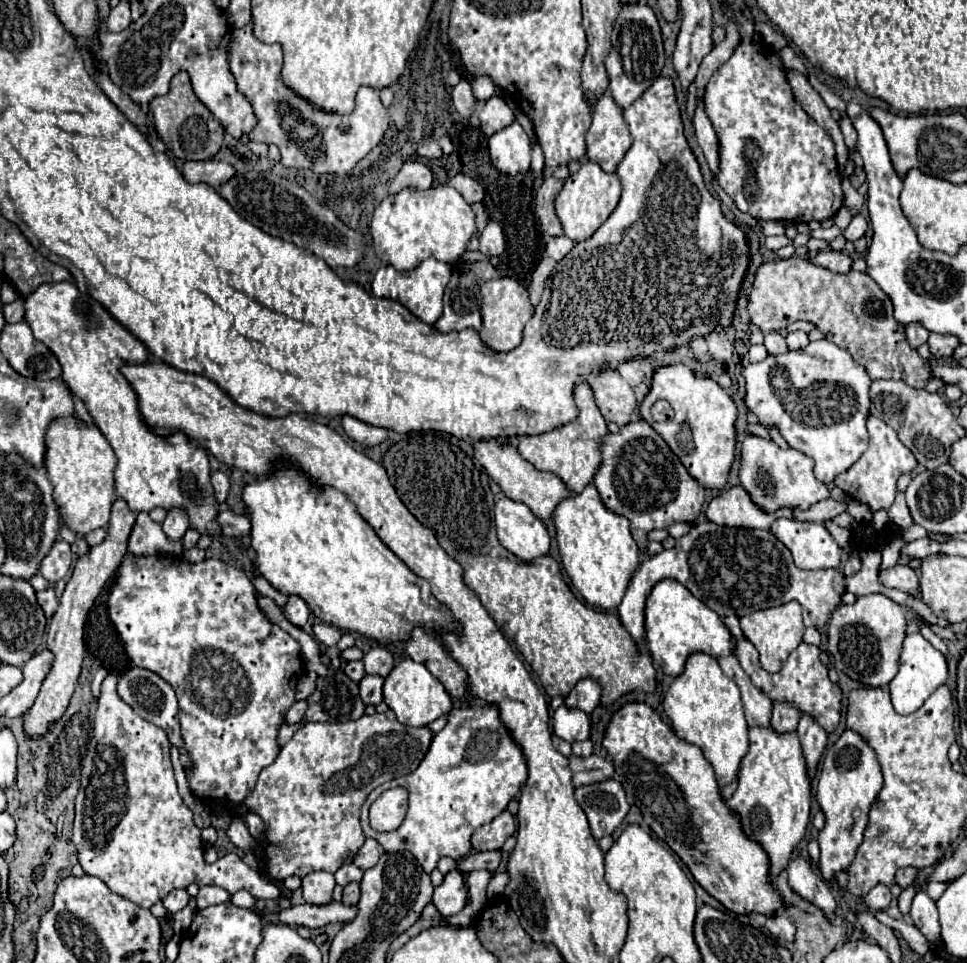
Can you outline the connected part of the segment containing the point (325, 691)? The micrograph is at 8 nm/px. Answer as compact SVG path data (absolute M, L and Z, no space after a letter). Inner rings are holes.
M343 671L335 675L317 677L315 691L307 697L309 709L305 719L313 723L345 723L359 719L365 705L359 697L359 685L349 681Z

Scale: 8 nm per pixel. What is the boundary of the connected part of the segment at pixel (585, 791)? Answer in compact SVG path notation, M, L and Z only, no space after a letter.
M607 779L587 787L577 787L575 799L585 811L595 839L605 837L607 829L611 835L629 811L625 791L615 779Z

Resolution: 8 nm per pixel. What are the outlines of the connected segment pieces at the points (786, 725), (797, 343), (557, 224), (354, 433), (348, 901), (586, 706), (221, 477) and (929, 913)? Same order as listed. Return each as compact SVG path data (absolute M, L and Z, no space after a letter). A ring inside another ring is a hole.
M773 701L773 715L771 715L771 727L777 731L795 731L797 721L801 713L795 705L787 701Z
M793 331L793 333L787 335L787 347L789 347L791 351L795 351L795 349L803 349L805 345L809 345L807 333L803 333L803 331Z
M547 177L535 195L534 215L540 230L543 234L554 237L563 235L561 221L553 209L553 201L555 201L557 193L561 191L561 187L563 187L563 181L559 181L555 177Z
M343 415L343 429L353 441L357 441L361 445L379 445L387 439L387 433L389 433L383 427L367 425L367 423L351 417L351 415Z
M349 883L345 889L343 889L343 903L345 905L357 905L359 901L359 883Z
M583 679L567 695L565 707L569 707L569 709L581 709L581 711L585 711L589 715L597 707L599 697L601 697L601 687L597 685L597 681Z
M221 471L213 473L213 475L211 475L211 485L213 485L213 489L215 489L215 499L217 499L217 503L223 505L225 499L227 499L227 491L229 491L229 479L227 479L227 475L221 473Z
M917 893L911 903L911 919L913 925L927 937L929 945L933 947L939 943L939 917L937 917L937 907L935 901L927 897L927 893Z

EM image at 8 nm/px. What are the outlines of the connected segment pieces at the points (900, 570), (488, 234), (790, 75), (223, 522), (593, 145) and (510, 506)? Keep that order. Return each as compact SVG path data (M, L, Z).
M895 565L891 569L881 569L879 571L879 581L885 587L895 587L905 593L915 593L919 587L919 577L911 567L905 565Z
M489 221L485 231L479 237L479 251L487 257L497 257L505 251L505 237L503 229L497 221Z
M787 69L787 81L793 89L793 97L795 101L805 109L805 113L809 113L815 123L819 127L823 127L827 131L827 135L833 139L835 143L835 149L837 149L837 161L841 165L845 165L847 157L849 157L849 151L847 151L847 145L843 143L843 135L841 135L841 129L839 129L839 123L831 117L831 111L829 107L825 105L825 101L821 99L821 95L809 85L807 77L801 75L799 71L795 69Z
M221 509L217 513L217 523L225 537L241 537L241 535L247 535L251 529L247 515L235 515L229 509Z
M609 89L597 99L593 121L587 129L587 157L599 163L603 171L613 173L623 155L631 147L629 125L623 119L623 109L615 103Z
M507 497L495 503L495 527L501 545L521 561L533 561L549 553L551 535L539 517L527 505Z

